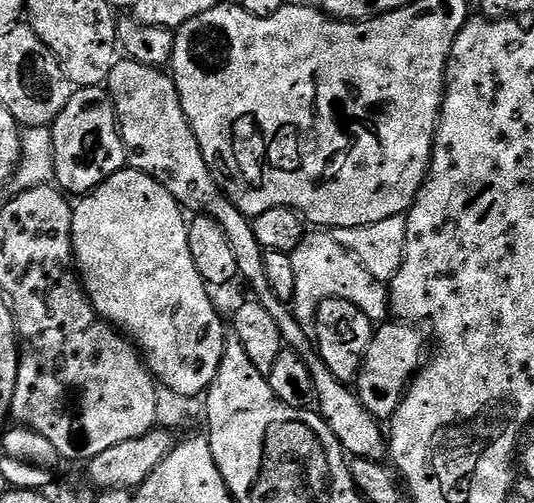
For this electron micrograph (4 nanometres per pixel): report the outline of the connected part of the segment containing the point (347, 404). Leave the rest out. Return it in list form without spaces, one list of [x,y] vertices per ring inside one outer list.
[[[120,60],[110,72],[106,89],[112,99],[112,107],[116,109],[116,122],[120,126],[124,149],[128,151],[127,165],[158,180],[158,184],[162,184],[162,188],[166,188],[166,192],[170,192],[170,196],[174,196],[176,203],[185,211],[193,215],[206,214],[222,226],[226,232],[226,240],[230,240],[230,248],[234,248],[239,277],[248,281],[249,288],[256,293],[253,294],[255,301],[260,302],[262,308],[270,312],[270,316],[274,316],[285,347],[300,356],[310,370],[310,380],[314,380],[318,413],[330,428],[330,432],[334,432],[345,455],[384,462],[385,427],[380,427],[383,425],[360,403],[355,389],[349,383],[338,380],[338,376],[334,376],[334,372],[326,368],[322,356],[314,349],[309,331],[308,334],[304,331],[307,330],[305,323],[296,319],[291,305],[274,296],[270,280],[266,280],[266,252],[254,236],[250,219],[232,201],[225,198],[220,191],[220,185],[214,180],[202,156],[202,148],[198,148],[198,140],[186,120],[186,112],[182,108],[182,100],[178,96],[178,88],[171,73],[163,69],[155,70],[146,64]]]

